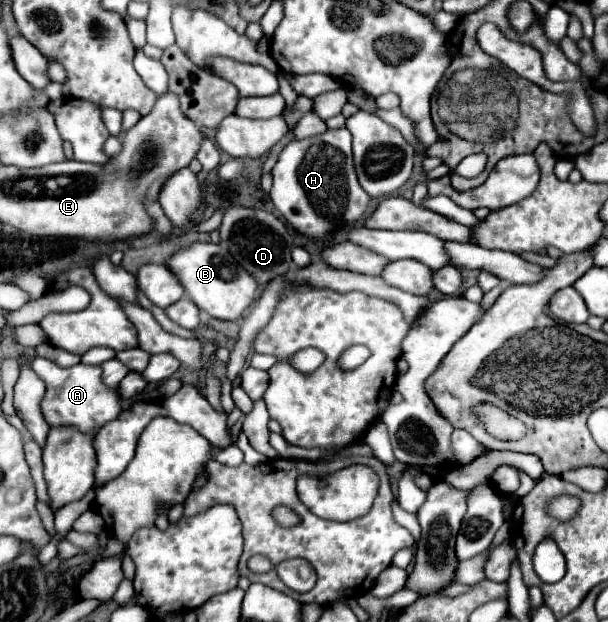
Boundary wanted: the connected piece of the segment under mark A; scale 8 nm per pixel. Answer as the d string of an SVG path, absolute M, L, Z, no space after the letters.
M35 356L33 370L37 376L45 382L47 390L41 400L41 412L45 422L51 428L61 426L73 426L83 434L97 434L107 422L115 420L121 412L121 400L117 390L111 390L101 380L101 366L89 366L89 364L77 364L73 368L61 368L51 360L45 360L41 356Z

